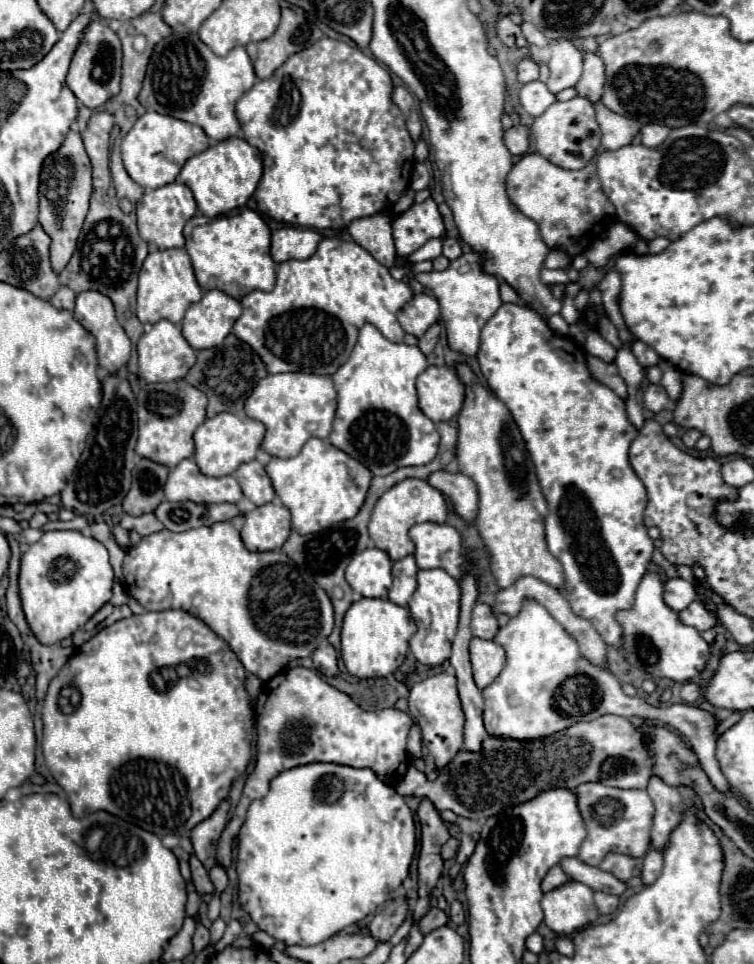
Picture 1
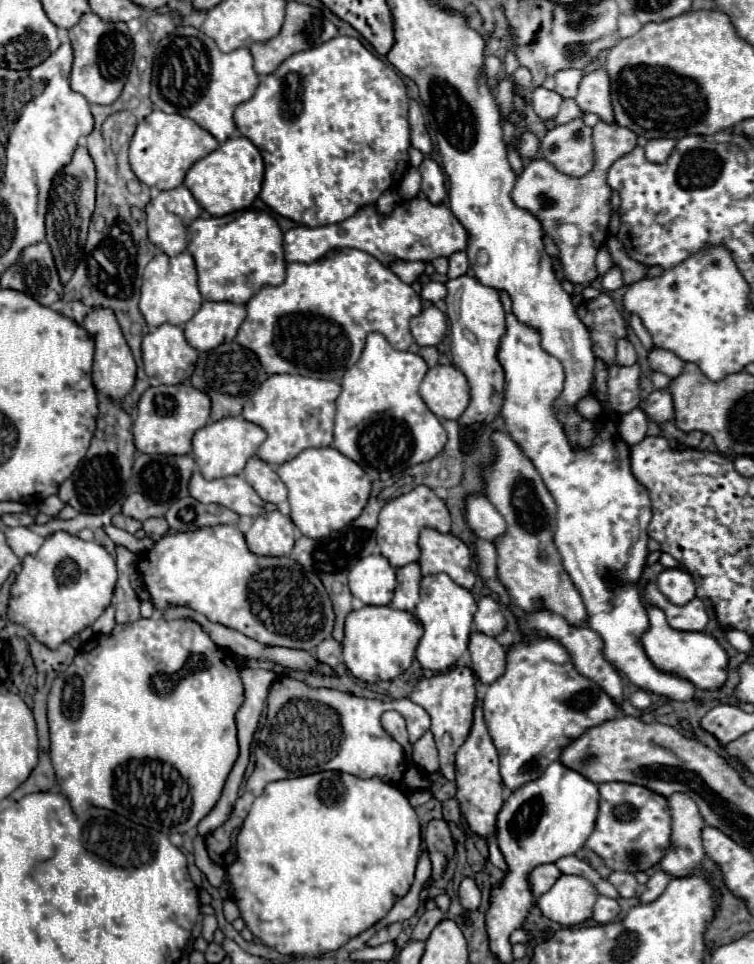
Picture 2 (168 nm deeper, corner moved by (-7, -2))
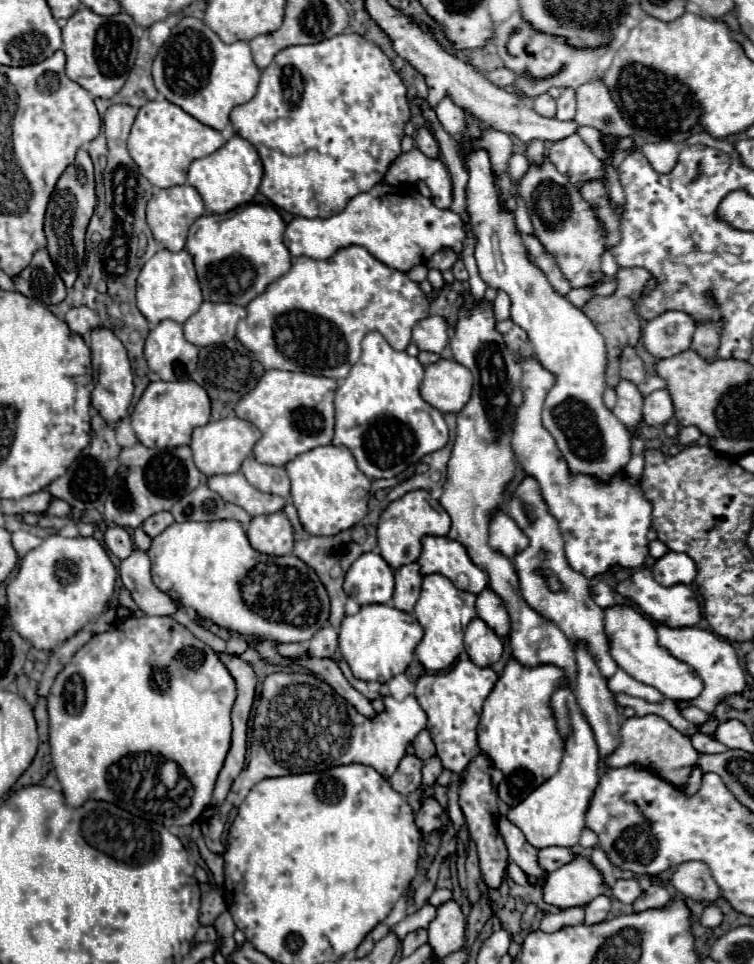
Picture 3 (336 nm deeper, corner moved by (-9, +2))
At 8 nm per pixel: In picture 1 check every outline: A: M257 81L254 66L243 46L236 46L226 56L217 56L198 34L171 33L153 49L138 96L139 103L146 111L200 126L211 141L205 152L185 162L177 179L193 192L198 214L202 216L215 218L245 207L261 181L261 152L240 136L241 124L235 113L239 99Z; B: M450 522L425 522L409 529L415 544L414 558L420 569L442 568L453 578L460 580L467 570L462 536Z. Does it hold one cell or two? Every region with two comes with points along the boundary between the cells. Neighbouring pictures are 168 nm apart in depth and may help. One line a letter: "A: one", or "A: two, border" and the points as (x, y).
A: two, border (239, 136), (233, 135), (221, 141), (211, 143)
B: one

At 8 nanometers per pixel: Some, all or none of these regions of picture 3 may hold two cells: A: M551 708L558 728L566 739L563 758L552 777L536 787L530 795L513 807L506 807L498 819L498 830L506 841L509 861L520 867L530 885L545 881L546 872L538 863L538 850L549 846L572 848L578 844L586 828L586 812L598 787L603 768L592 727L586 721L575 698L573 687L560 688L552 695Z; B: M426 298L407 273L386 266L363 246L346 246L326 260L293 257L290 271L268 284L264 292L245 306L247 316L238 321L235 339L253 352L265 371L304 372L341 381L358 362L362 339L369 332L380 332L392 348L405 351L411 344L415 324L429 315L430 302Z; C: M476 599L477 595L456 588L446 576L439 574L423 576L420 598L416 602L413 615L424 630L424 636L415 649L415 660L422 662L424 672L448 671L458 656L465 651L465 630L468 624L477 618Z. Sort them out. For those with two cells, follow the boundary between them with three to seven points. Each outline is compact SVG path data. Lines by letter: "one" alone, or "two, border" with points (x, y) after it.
A: two, border (504, 811), (505, 817), (519, 829), (525, 839), (537, 850)
B: one
C: one

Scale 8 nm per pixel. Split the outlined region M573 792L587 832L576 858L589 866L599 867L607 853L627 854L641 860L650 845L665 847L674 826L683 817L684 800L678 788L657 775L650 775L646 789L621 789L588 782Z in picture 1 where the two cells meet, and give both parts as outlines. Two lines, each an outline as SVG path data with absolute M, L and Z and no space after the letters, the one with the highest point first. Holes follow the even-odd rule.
M650 775L646 792L653 801L655 813L650 832L653 847L665 847L674 826L681 821L684 800L676 786L666 784L657 775Z
M588 782L573 789L583 818L586 838L578 852L581 862L599 867L607 853L627 854L641 860L651 845L650 832L655 808L646 789L621 789L601 782Z

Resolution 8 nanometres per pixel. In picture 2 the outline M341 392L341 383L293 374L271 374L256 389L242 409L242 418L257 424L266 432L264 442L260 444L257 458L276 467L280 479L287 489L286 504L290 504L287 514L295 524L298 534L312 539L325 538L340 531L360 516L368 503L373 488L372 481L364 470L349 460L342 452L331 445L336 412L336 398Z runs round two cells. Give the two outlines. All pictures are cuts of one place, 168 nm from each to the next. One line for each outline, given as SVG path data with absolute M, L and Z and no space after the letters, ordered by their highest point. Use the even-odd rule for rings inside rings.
M271 374L242 409L242 418L266 432L257 458L278 467L307 448L327 448L333 442L336 398L341 383L293 374Z
M332 445L327 448L307 448L296 458L278 465L276 472L286 485L286 504L290 504L290 511L287 510L287 514L295 524L298 534L312 539L325 538L356 520L368 503L371 488L373 488L372 481L365 475L364 470Z

